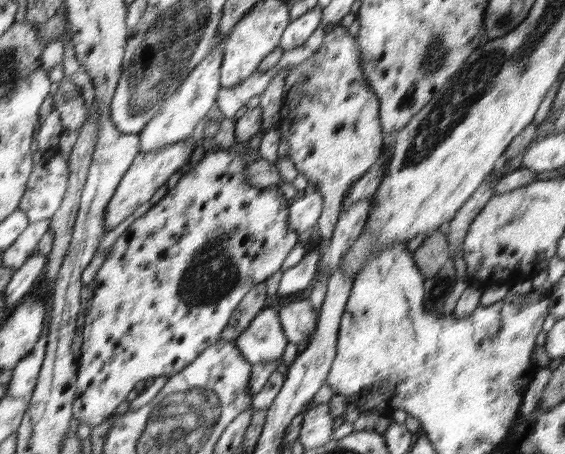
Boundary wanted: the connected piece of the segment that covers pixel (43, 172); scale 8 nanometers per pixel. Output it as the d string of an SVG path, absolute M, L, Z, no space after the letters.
M56 151L44 156L34 166L20 208L35 223L55 214L63 200L69 176L68 159Z

